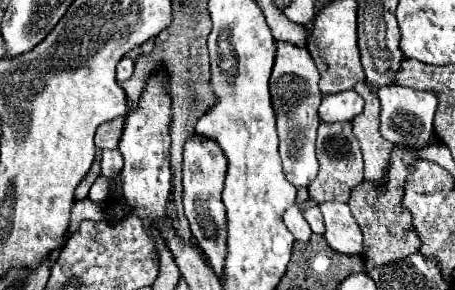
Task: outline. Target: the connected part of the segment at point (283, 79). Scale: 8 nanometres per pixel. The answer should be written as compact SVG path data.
M279 40L275 42L275 48L277 48L277 56L271 74L271 98L277 114L277 132L281 140L279 152L283 160L283 172L295 188L307 188L317 178L319 172L319 164L315 158L315 138L319 126L317 108L323 98L317 86L319 70L305 46L293 46L289 42Z

